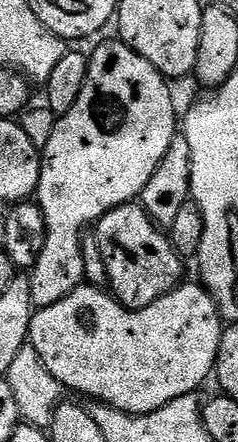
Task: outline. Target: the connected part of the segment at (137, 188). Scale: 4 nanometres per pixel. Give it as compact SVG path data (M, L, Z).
M121 40L113 41L96 47L94 54L89 55L90 67L80 100L76 100L70 111L55 121L48 144L40 150L42 171L36 201L44 212L46 243L44 252L40 252L40 260L36 260L28 274L30 301L38 308L64 300L68 292L83 285L86 277L82 255L84 235L105 214L112 212L112 208L141 199L148 180L152 180L160 160L164 160L164 152L168 152L180 130L180 118L174 115L174 98L166 87L169 86L167 79L152 68L144 56L128 48Z

